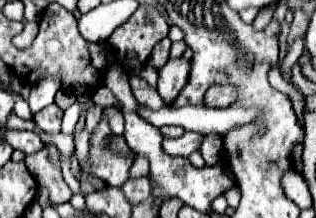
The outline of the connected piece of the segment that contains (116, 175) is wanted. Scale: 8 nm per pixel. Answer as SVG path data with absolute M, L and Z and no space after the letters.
M103 113L99 125L89 137L89 155L87 155L87 163L81 163L81 171L101 179L109 187L121 187L129 179L129 169L133 165L135 155L133 153L127 157L115 155L109 149L111 137L113 133Z

